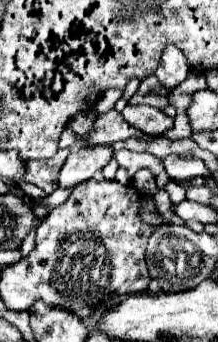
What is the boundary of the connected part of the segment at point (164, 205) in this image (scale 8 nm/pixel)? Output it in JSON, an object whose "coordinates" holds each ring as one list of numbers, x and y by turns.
{"coordinates":[[159,189,156,192,156,195,153,197,155,201,155,205,157,208,157,211,166,219,170,220,172,224,179,225,179,226,187,226,189,227,189,222,184,221,183,219,180,219,174,211,172,211,172,202,170,201,168,193,163,190]]}

